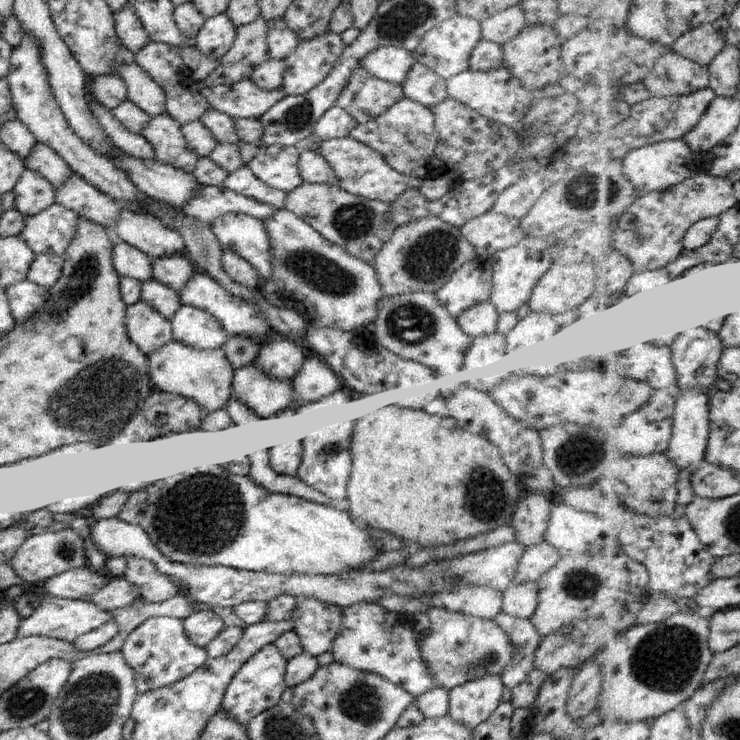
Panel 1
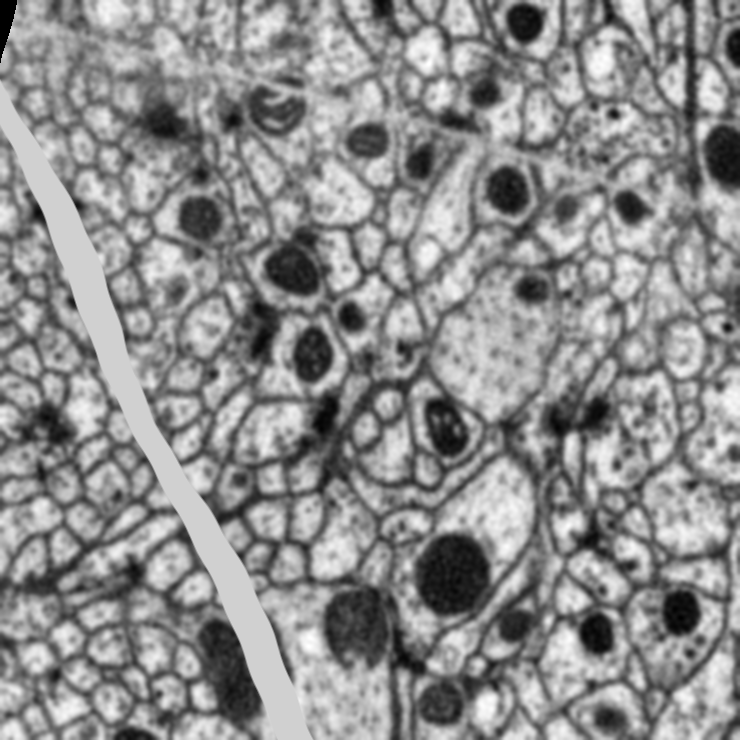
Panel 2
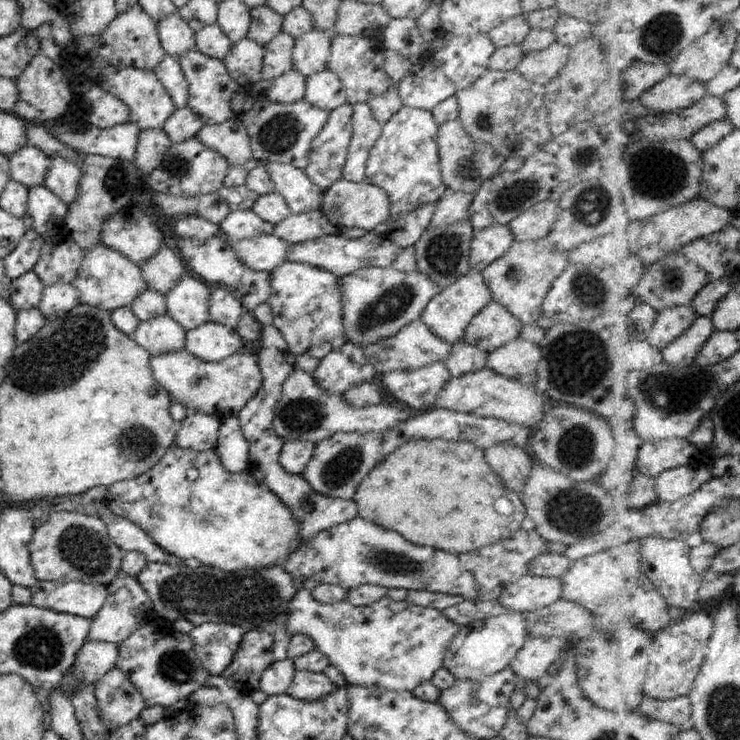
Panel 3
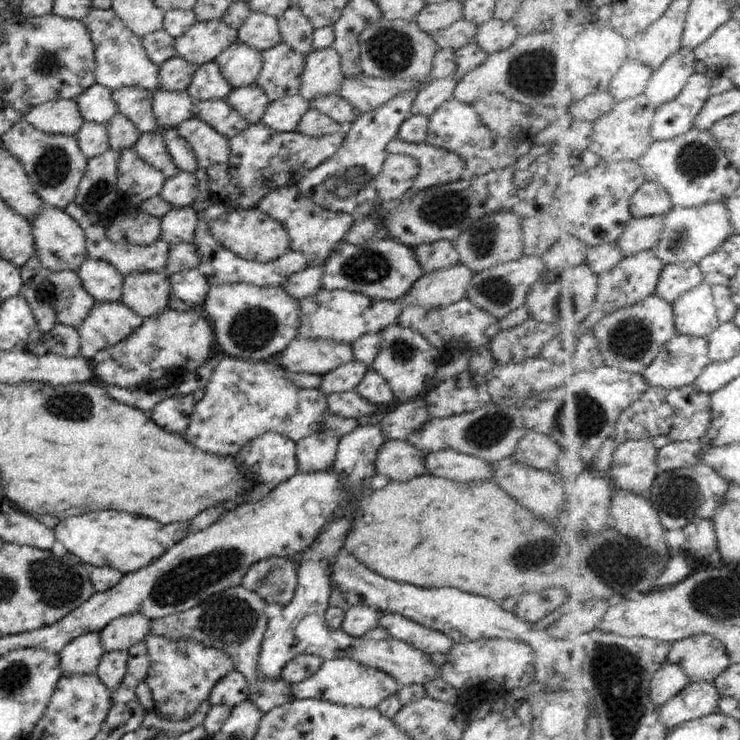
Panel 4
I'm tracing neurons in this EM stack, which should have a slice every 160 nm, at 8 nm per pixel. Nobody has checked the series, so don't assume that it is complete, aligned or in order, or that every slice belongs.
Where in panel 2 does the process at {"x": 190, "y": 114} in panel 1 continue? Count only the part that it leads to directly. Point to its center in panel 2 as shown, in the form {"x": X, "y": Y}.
{"x": 64, "y": 483}

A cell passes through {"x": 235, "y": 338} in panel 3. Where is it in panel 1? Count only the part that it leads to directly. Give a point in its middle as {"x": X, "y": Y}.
{"x": 191, "y": 327}

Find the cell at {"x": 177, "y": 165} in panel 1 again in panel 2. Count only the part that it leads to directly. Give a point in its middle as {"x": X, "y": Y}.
{"x": 86, "y": 522}

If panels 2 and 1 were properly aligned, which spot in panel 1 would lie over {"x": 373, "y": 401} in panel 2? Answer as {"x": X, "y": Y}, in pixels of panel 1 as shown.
{"x": 327, "y": 354}

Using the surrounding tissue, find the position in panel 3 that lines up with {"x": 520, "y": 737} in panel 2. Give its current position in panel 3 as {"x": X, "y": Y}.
{"x": 71, "y": 632}

